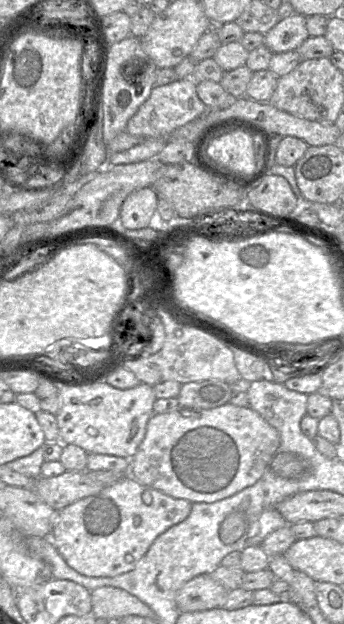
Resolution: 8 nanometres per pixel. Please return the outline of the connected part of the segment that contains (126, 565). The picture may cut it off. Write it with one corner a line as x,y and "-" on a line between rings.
129,475
103,488
98,494
58,511
50,539
65,562
78,573
88,577
115,577
134,570
159,535
190,515
192,504
141,485

